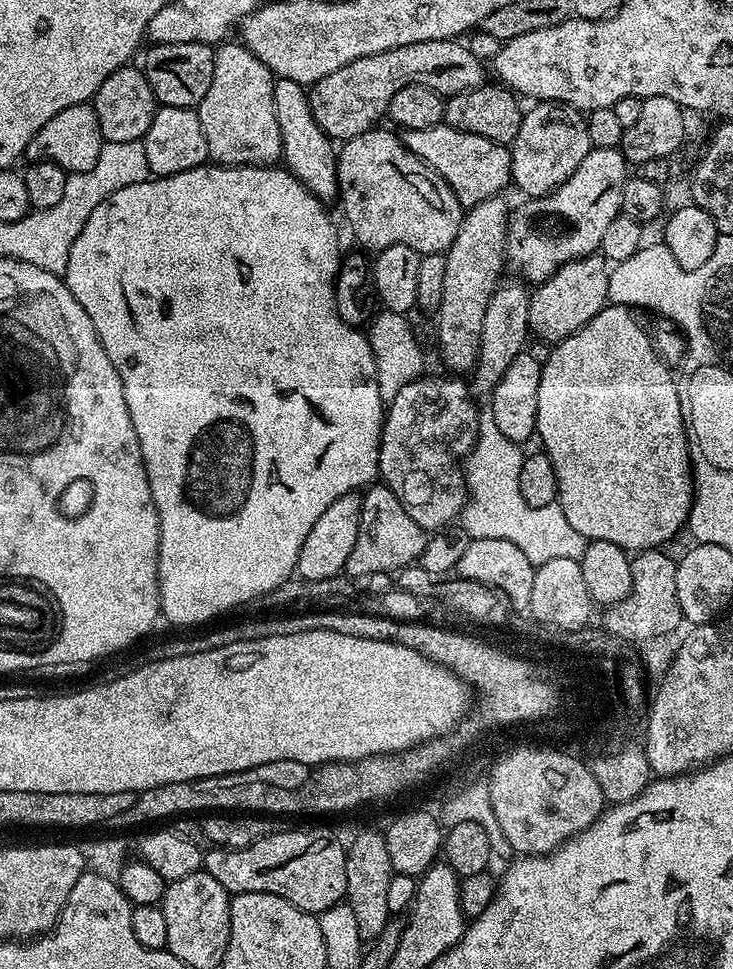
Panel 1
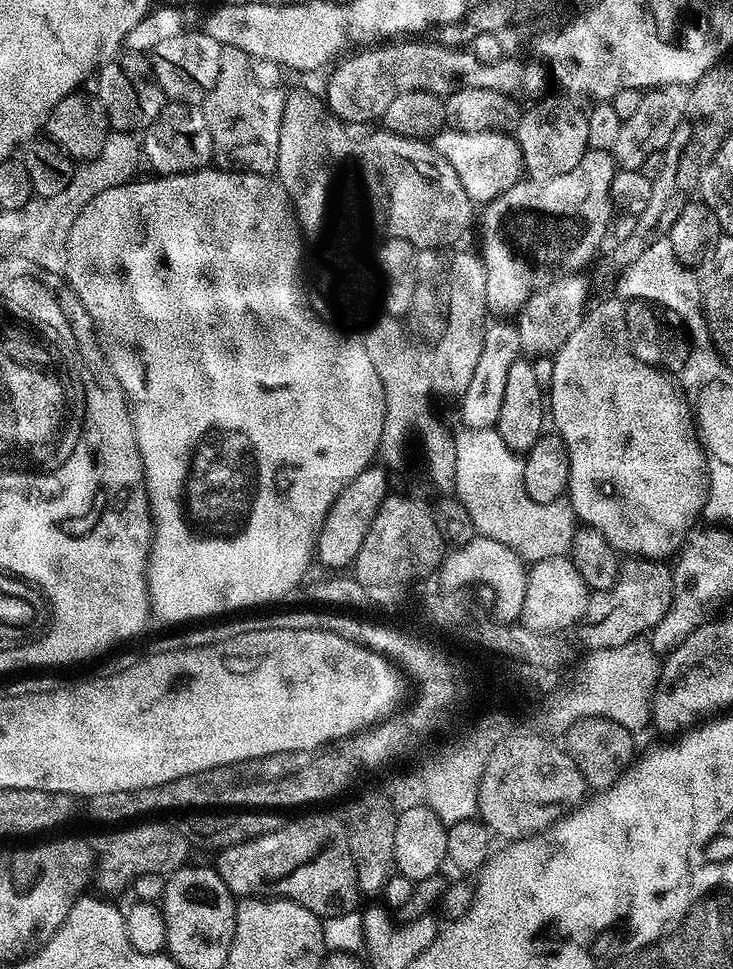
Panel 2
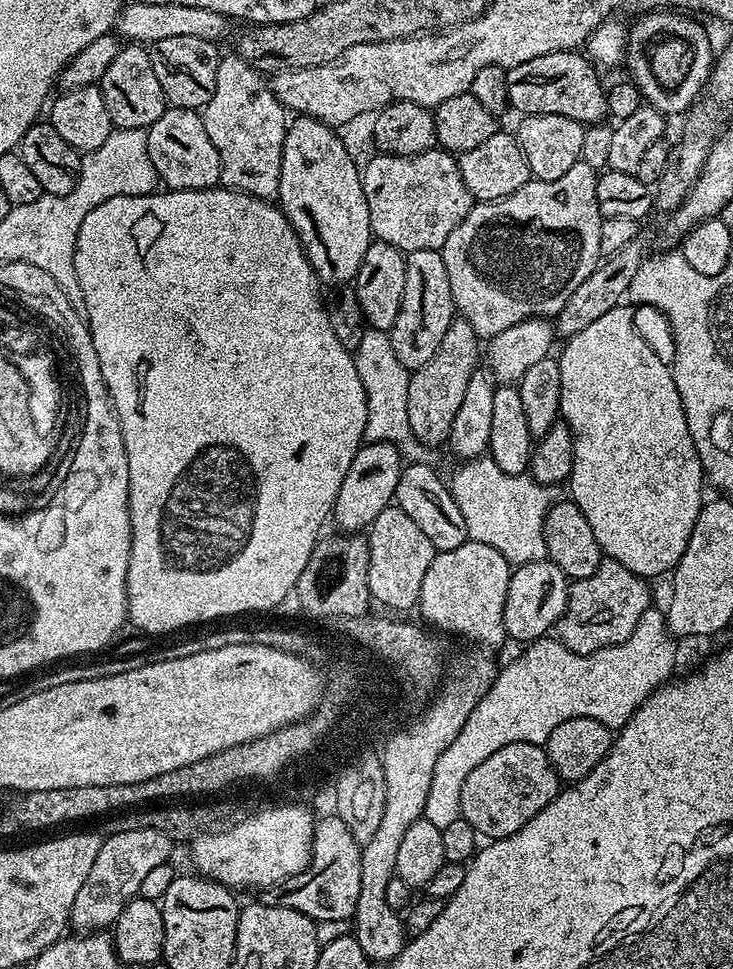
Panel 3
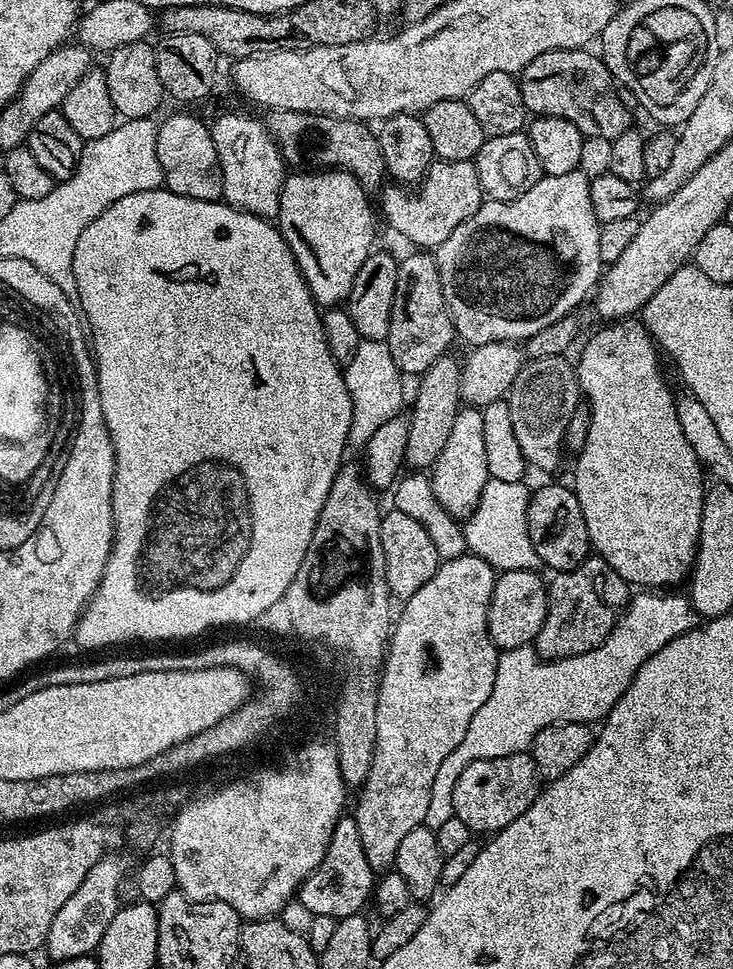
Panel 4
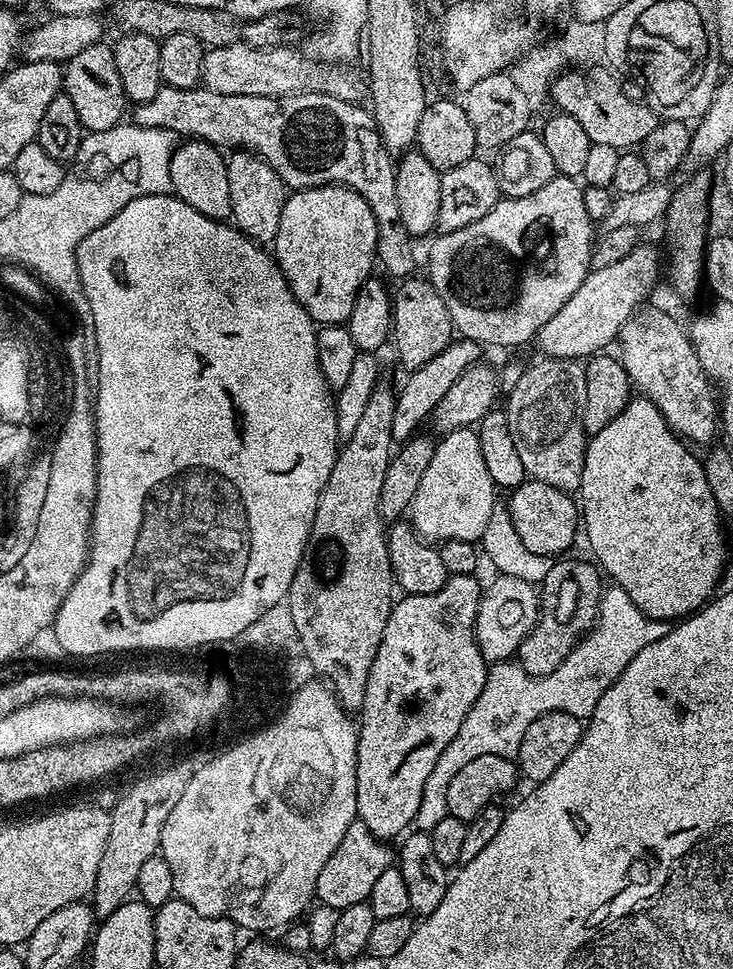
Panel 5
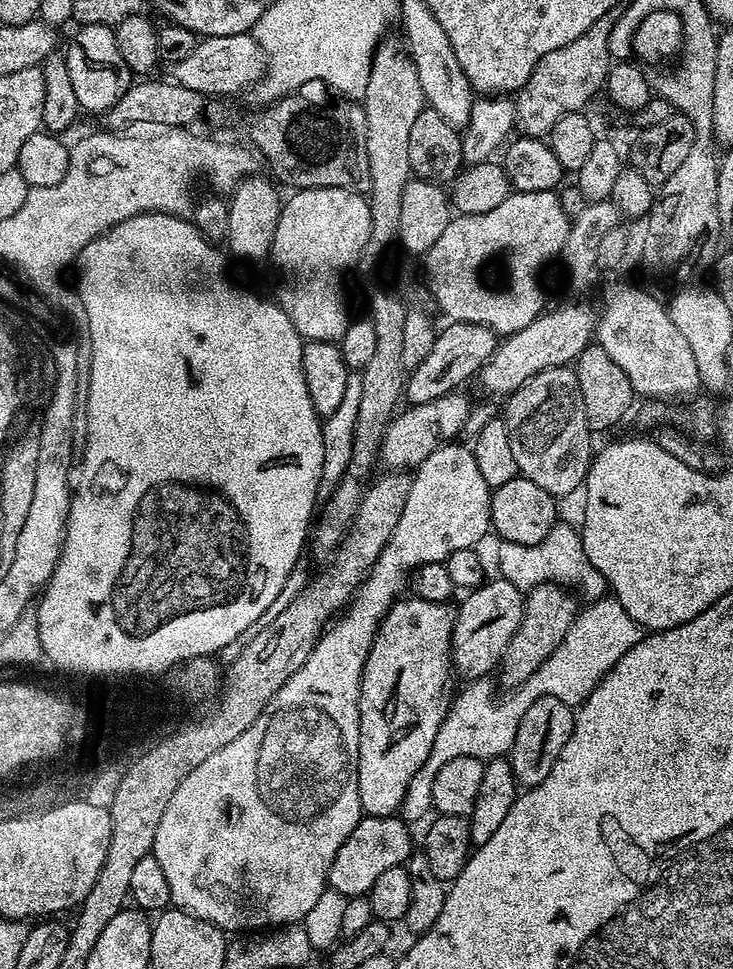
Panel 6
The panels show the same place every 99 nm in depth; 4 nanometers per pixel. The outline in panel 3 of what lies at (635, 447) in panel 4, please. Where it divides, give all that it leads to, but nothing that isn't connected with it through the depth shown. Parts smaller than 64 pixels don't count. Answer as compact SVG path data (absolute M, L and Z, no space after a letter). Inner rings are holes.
M621 306L614 310L606 310L602 318L590 322L586 330L578 330L578 334L567 337L564 353L558 356L561 370L561 400L559 415L563 423L567 424L574 438L574 466L568 475L566 488L569 488L570 499L586 514L586 522L590 522L590 530L594 530L594 538L598 538L601 553L614 562L622 562L626 570L634 570L634 574L645 578L660 576L663 572L671 573L685 553L687 543L690 542L691 532L698 520L701 505L706 500L704 484L706 473L700 463L700 449L690 434L690 426L686 422L686 414L682 406L682 398L678 394L678 386L672 377L672 370L667 359L664 360L644 341L642 333L636 329L636 320L632 317L633 309Z

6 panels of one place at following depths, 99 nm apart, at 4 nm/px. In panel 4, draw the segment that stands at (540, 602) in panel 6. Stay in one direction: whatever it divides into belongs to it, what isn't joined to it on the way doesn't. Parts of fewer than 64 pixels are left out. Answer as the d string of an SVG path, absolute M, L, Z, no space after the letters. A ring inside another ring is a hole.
M595 554L574 570L557 572L547 581L548 585L548 613L542 622L542 630L536 636L534 649L541 661L549 662L570 659L576 655L586 654L600 645L616 624L621 612L628 607L630 599L630 585L618 575L603 558Z

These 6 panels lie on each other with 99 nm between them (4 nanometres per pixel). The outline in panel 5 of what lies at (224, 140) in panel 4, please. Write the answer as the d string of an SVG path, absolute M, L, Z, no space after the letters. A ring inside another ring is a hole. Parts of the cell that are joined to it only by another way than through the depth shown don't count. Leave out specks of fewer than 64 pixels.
M236 150L227 157L227 161L232 203L231 223L257 244L271 245L278 234L278 222L282 222L282 206L288 200L289 189L285 188L282 178L278 178L272 167L254 152Z

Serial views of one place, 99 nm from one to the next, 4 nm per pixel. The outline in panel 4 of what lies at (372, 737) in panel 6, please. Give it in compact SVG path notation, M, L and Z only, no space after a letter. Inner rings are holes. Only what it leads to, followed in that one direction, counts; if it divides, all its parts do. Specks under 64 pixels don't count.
M465 554L453 560L445 560L434 574L434 578L430 578L430 582L426 582L426 586L422 586L422 590L418 590L418 594L403 601L401 608L404 609L401 612L399 609L398 615L395 617L390 643L386 649L384 666L380 674L378 706L376 707L376 749L370 766L370 774L364 779L362 785L364 793L361 794L360 801L356 804L356 812L354 811L358 834L362 838L362 850L366 850L366 862L370 862L373 870L391 869L396 863L398 845L401 844L402 838L406 838L406 834L410 834L410 830L423 825L426 818L426 806L430 806L430 786L434 782L434 774L438 774L438 766L442 766L442 758L446 758L446 754L450 754L450 750L454 750L454 746L458 746L458 742L462 742L462 737L466 735L466 730L470 726L470 718L474 718L474 714L478 714L482 702L486 702L486 698L490 698L490 690L494 690L495 670L498 669L498 649L488 633L488 611L497 575L495 568L491 568L482 558L471 554Z

